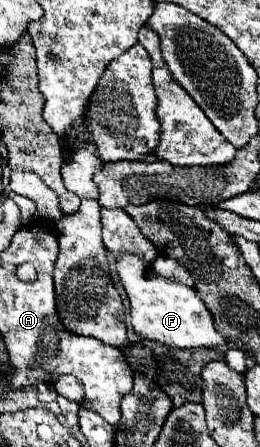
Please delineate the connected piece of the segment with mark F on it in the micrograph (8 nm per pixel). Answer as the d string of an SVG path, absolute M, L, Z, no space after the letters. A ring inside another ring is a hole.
M122 253L116 257L116 271L130 299L132 325L142 339L154 339L172 347L226 345L226 339L214 329L212 315L206 309L206 305L200 301L194 289L170 279L150 277L146 273L148 269L150 265L140 261L136 255Z

